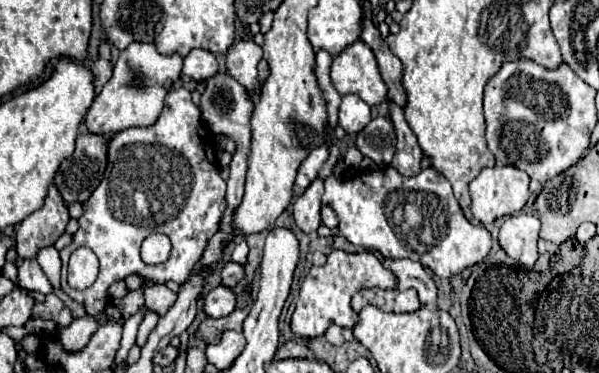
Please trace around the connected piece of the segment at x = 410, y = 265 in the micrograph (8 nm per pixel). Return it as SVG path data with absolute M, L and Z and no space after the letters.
M395 259L391 263L391 271L397 275L399 291L415 289L421 305L433 305L437 301L437 285L431 275L423 269L421 263L409 259Z

